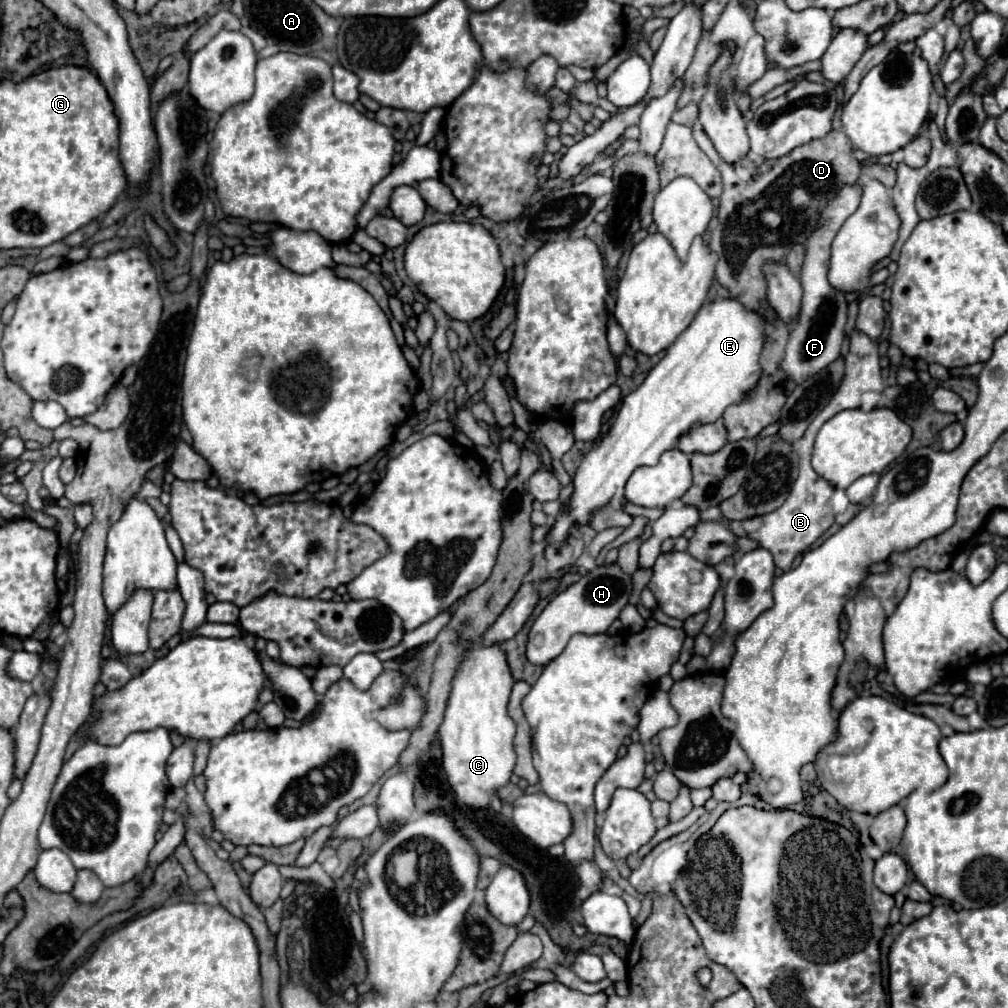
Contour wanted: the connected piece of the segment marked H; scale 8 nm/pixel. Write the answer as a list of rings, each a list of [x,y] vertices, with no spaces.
[[[618,564],[612,566],[598,566],[586,576],[580,578],[580,582],[572,584],[568,590],[558,594],[534,620],[530,634],[528,634],[528,646],[526,646],[526,658],[536,666],[546,666],[556,656],[562,654],[568,640],[574,634],[586,634],[596,636],[608,630],[608,626],[618,618],[620,610],[628,604],[628,596],[632,590],[632,580],[628,574],[624,574]]]

